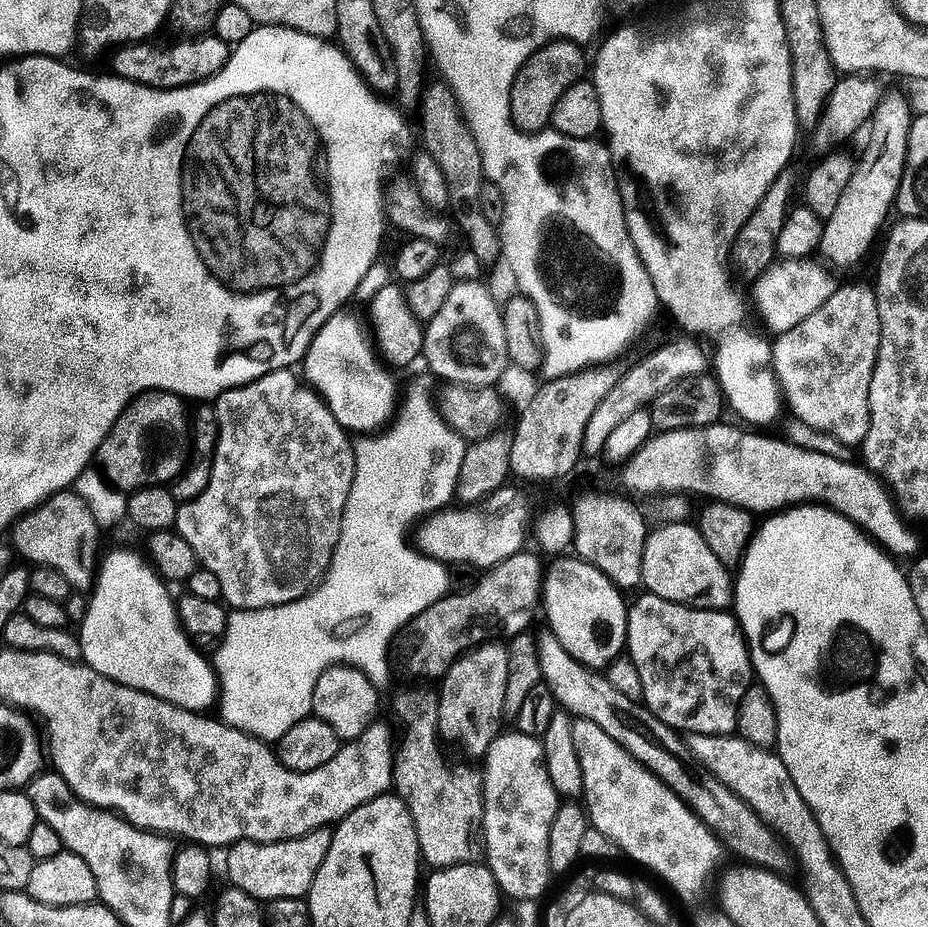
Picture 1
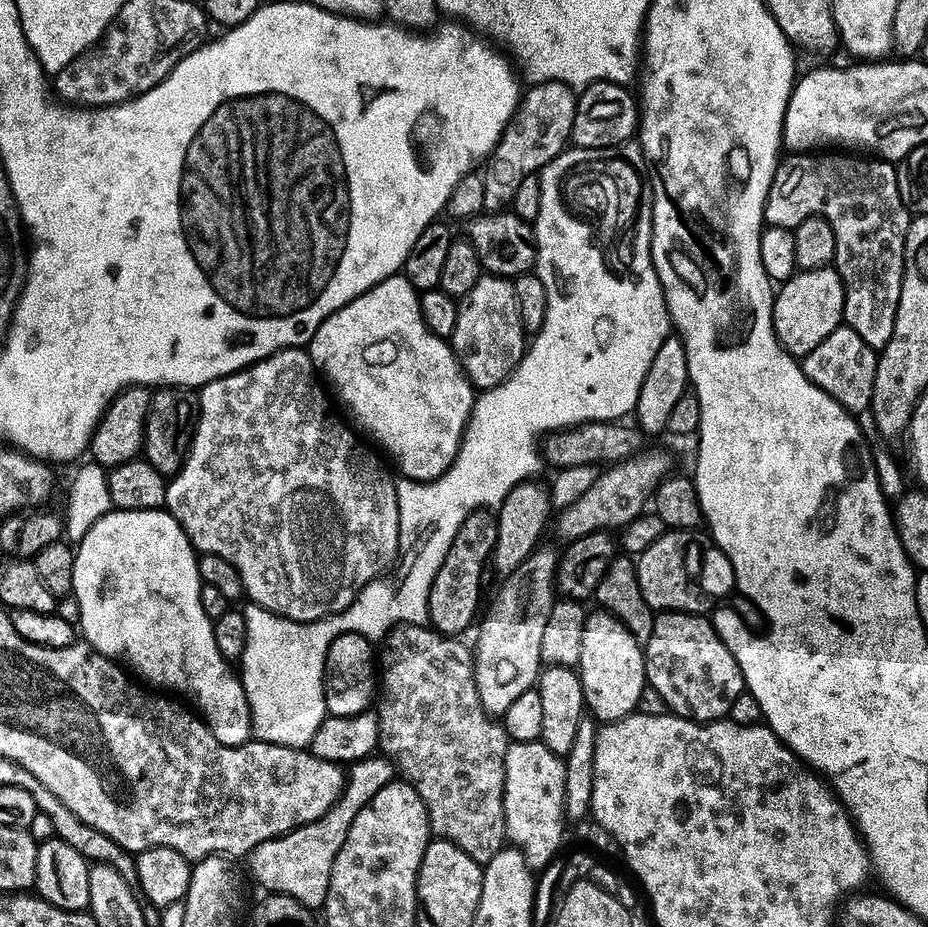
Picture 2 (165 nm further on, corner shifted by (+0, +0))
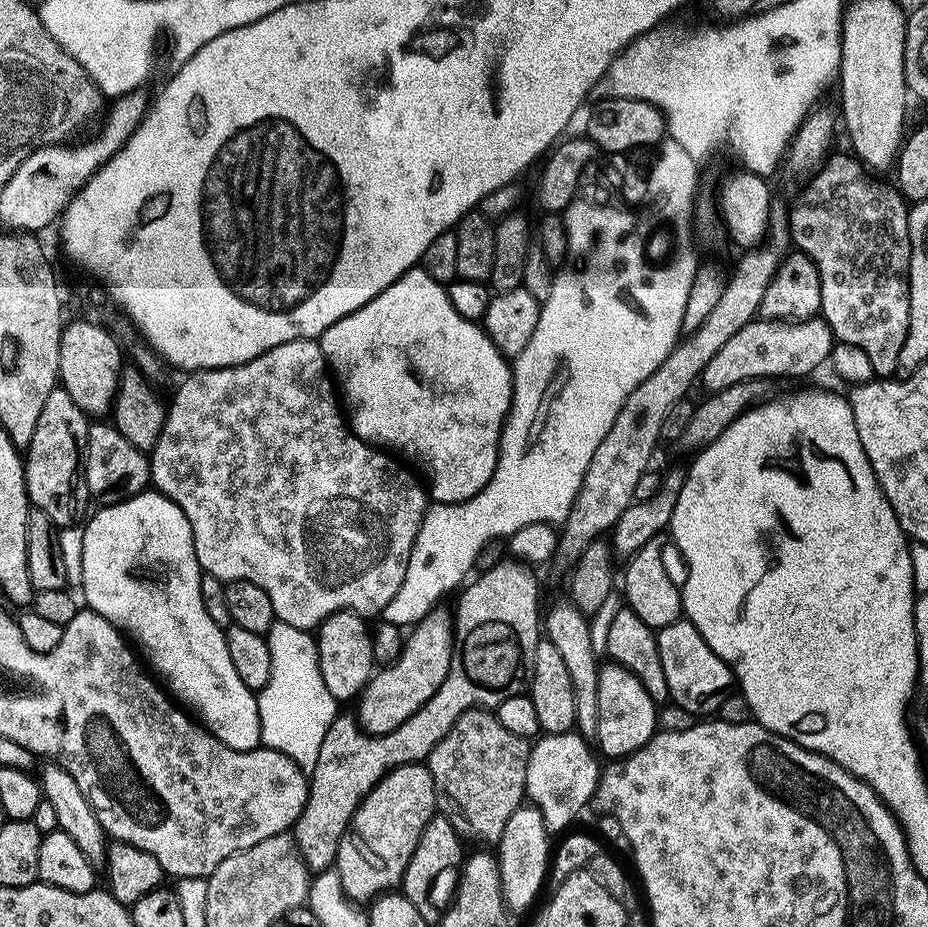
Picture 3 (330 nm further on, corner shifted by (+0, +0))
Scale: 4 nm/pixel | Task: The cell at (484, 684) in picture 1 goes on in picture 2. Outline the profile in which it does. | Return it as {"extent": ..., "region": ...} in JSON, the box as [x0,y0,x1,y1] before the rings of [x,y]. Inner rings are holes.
{"extent":[474,546,560,718],"region":[[[541,546],[532,553],[530,559],[522,562],[518,570],[514,570],[503,581],[504,586],[492,604],[492,613],[484,620],[480,637],[474,644],[474,667],[478,698],[482,698],[482,706],[491,716],[503,718],[506,710],[514,706],[514,701],[522,698],[522,694],[533,691],[537,687],[542,671],[542,642],[546,635],[546,626],[550,623],[550,614],[558,603],[558,585],[556,573],[560,567],[560,556],[552,548]]]}

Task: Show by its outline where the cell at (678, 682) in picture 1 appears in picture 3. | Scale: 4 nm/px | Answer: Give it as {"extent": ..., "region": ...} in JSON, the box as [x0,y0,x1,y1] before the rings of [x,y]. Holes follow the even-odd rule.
{"extent":[658,618,733,718],"region":[[[687,618],[659,629],[658,654],[662,654],[662,667],[666,670],[666,686],[670,686],[671,703],[682,710],[689,711],[697,718],[712,718],[719,713],[722,702],[733,695],[732,667],[722,662],[722,658],[718,658],[710,646],[706,646],[706,638],[698,634]]]}

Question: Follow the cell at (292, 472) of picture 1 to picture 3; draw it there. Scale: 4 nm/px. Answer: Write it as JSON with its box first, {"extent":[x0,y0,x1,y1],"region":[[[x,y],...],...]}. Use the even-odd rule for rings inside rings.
{"extent":[150,340,430,633],"region":[[[314,340],[286,342],[286,346],[278,346],[248,364],[237,368],[219,368],[213,372],[194,372],[185,380],[188,381],[170,400],[165,428],[156,448],[150,453],[152,484],[155,491],[173,500],[182,514],[186,514],[194,534],[194,546],[201,569],[207,575],[225,582],[241,580],[260,586],[273,603],[277,621],[303,632],[315,633],[321,624],[339,612],[353,612],[355,616],[365,618],[383,617],[386,606],[398,598],[398,590],[402,590],[402,582],[406,582],[406,570],[410,566],[416,539],[424,519],[428,517],[430,496],[425,485],[419,479],[416,481],[411,476],[413,473],[399,459],[367,444],[350,427],[346,416],[340,413],[342,404],[338,399],[338,388],[319,343]]]}

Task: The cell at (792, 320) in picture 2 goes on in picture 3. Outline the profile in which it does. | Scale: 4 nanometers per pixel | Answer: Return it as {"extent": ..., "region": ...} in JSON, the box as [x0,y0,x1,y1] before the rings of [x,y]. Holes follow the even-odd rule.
{"extent":[702,318,833,394],"region":[[[757,318],[738,330],[738,334],[718,350],[714,362],[706,366],[702,384],[713,394],[748,380],[800,380],[803,376],[814,375],[823,364],[825,367],[832,359],[833,347],[831,326],[823,318],[799,322]]]}

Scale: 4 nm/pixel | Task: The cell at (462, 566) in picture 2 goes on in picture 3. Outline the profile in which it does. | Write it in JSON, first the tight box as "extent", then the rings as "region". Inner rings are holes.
{"extent":[358,611,455,736],"region":[[[451,611],[432,612],[424,621],[411,629],[410,635],[412,637],[409,640],[407,637],[395,664],[377,671],[373,675],[372,681],[366,685],[358,697],[360,726],[372,736],[394,734],[394,730],[398,730],[398,726],[406,726],[406,722],[410,722],[410,718],[414,718],[414,714],[418,714],[418,710],[422,710],[422,706],[426,706],[426,702],[430,702],[430,698],[434,698],[434,694],[438,694],[438,690],[442,690],[442,686],[450,674],[450,666],[453,664],[455,652],[455,619]]]}

